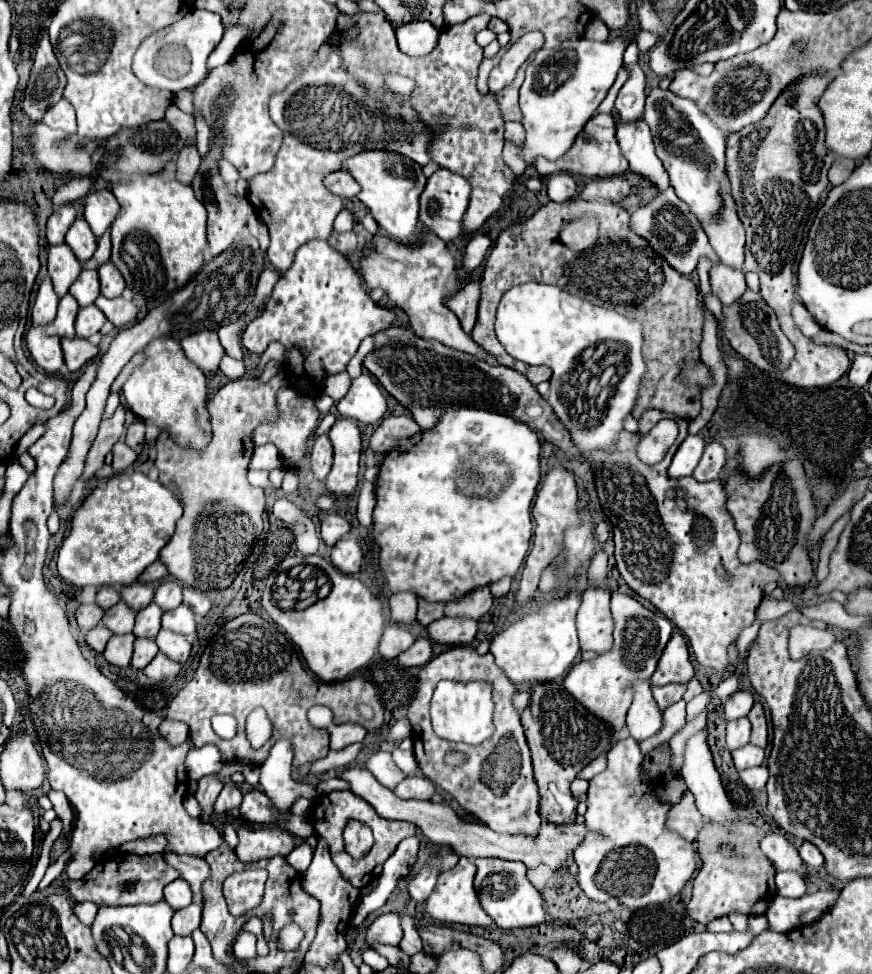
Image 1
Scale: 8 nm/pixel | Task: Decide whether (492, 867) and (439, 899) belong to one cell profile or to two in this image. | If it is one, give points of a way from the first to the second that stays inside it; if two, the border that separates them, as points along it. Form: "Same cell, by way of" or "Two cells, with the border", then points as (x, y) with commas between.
Two cells, with the border (473, 859), (477, 868), (474, 888), (482, 908), (488, 913), (488, 916), (492, 917), (495, 926)

